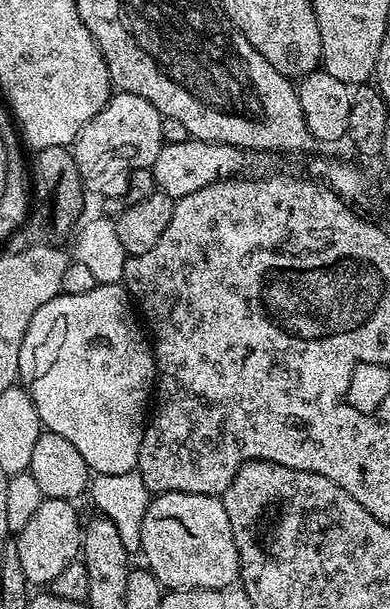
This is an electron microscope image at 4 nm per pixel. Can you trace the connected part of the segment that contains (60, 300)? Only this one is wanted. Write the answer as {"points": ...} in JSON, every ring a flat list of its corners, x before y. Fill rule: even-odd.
{"points":[[96,283,93,291,85,295,60,293,49,299,33,315,29,331,25,331,18,380,37,411,40,426,46,432,61,435,61,439,69,439,92,474,125,475,138,466,141,439,157,385,155,350,137,316,131,295,122,284]]}

